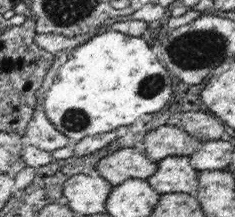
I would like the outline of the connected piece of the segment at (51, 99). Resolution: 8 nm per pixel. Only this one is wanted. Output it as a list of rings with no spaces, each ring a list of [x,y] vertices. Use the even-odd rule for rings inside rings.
[[[108,30],[80,44],[61,65],[49,91],[43,95],[43,109],[54,128],[69,139],[71,145],[82,138],[131,126],[138,117],[160,111],[173,95],[175,80],[160,63],[148,38],[130,37]]]

